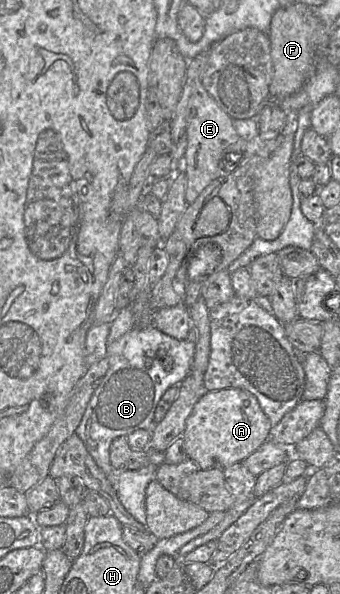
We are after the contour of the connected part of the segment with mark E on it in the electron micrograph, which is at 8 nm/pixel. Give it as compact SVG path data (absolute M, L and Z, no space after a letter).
M199 83L189 100L187 117L187 147L181 169L187 179L186 201L194 202L201 192L214 180L220 177L218 161L221 153L240 139L233 126L233 118L225 113L216 101Z

